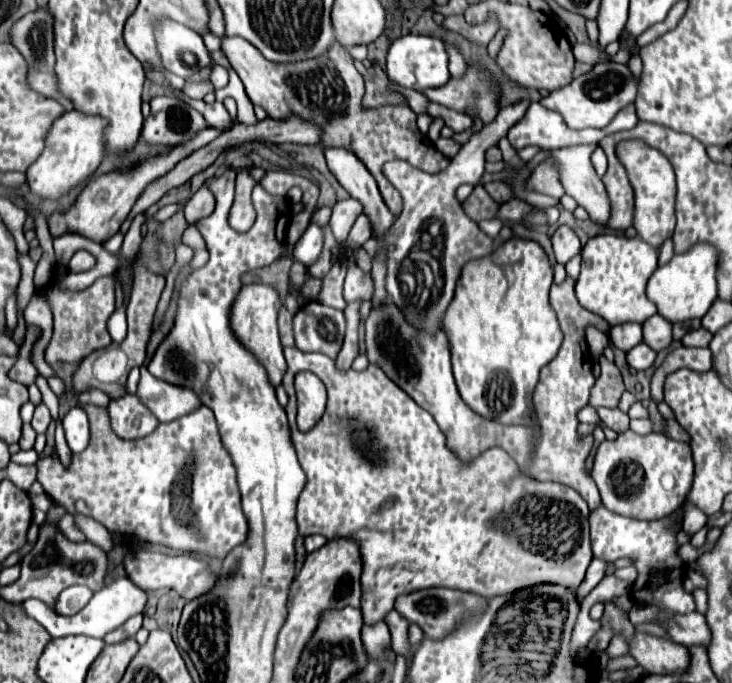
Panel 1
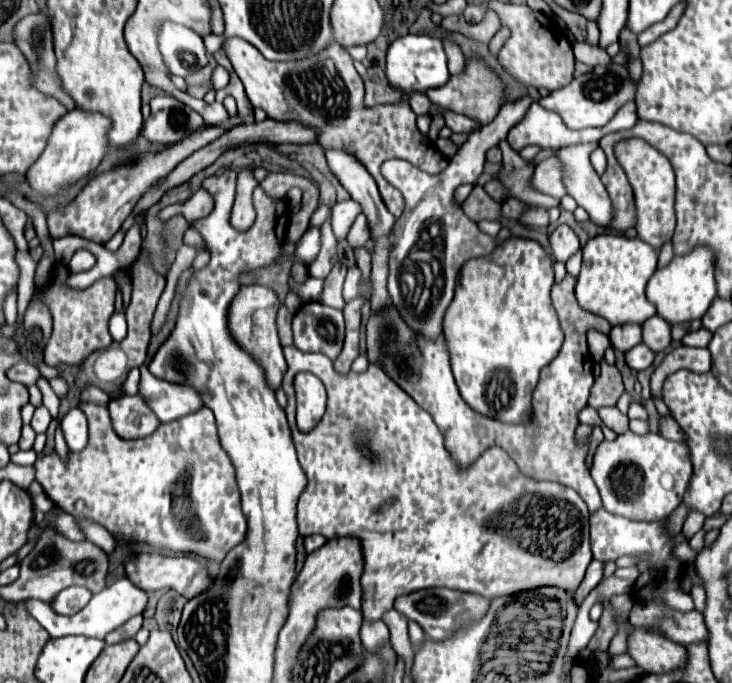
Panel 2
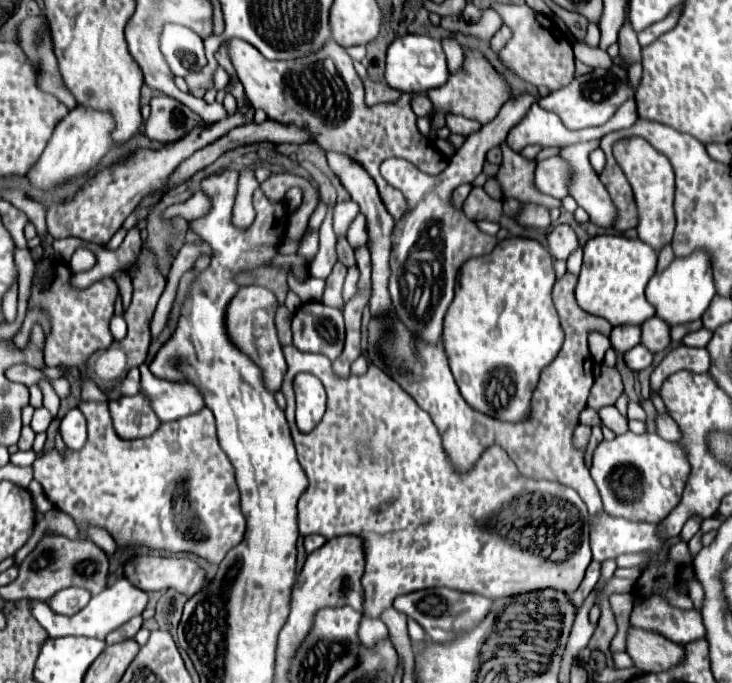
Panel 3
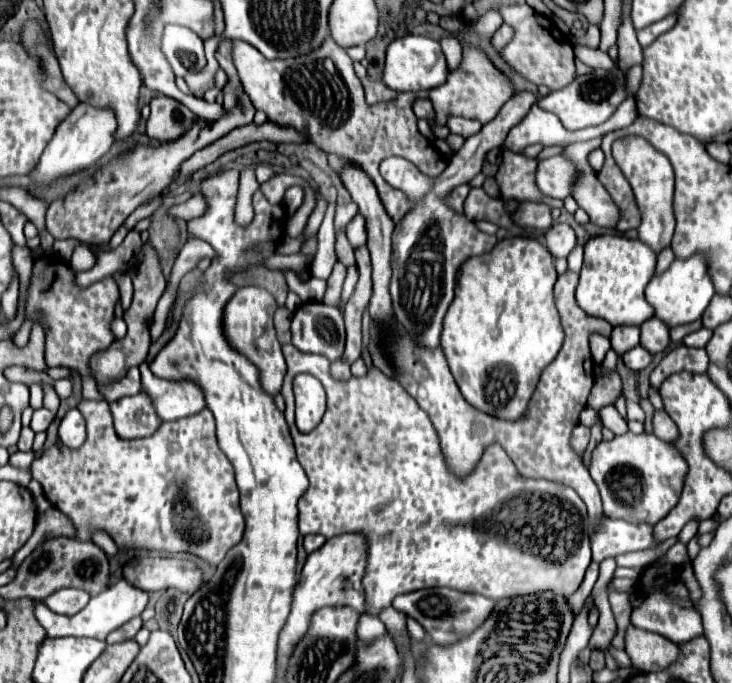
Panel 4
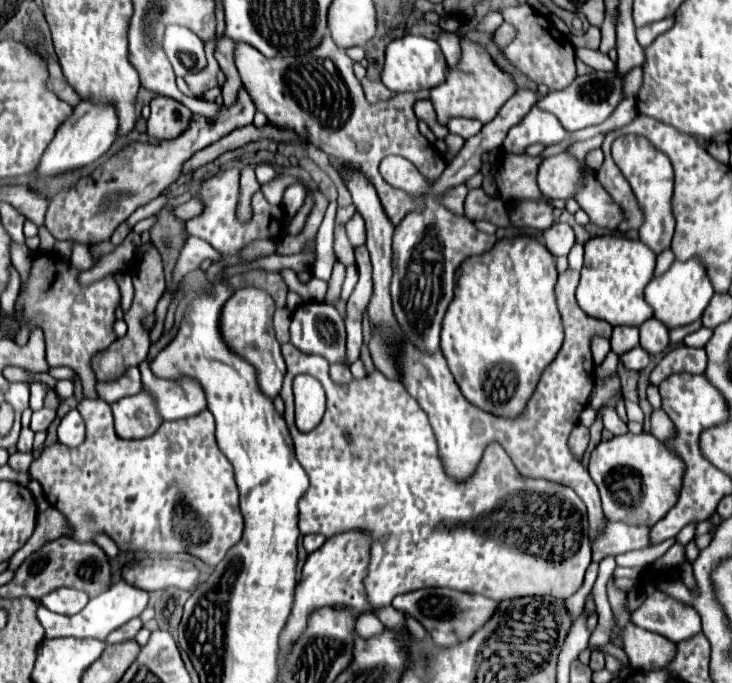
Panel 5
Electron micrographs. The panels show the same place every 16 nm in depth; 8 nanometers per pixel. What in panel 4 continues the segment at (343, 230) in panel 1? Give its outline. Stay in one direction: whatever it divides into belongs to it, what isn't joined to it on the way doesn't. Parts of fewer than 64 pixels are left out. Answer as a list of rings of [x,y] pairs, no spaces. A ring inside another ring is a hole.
[[[346,204],[346,206],[338,206],[336,208],[336,220],[334,220],[334,226],[344,230],[346,224],[354,218],[354,214],[358,214],[358,208],[356,204]]]

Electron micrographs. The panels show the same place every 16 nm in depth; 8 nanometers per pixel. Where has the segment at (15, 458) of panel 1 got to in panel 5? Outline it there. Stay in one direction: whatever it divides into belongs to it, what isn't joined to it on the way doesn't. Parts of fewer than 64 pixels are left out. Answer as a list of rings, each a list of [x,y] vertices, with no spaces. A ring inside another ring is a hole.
[[[16,452],[8,459],[8,464],[15,470],[27,471],[32,463],[32,454]]]

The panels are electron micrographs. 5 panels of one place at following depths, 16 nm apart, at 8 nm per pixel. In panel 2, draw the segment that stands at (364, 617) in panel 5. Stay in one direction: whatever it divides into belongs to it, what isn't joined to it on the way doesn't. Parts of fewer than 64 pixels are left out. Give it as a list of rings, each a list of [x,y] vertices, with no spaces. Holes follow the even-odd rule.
[[[362,620],[360,640],[362,640],[364,648],[374,650],[378,644],[386,642],[388,638],[390,638],[390,632],[382,620],[376,620],[376,624],[368,624],[368,620]]]

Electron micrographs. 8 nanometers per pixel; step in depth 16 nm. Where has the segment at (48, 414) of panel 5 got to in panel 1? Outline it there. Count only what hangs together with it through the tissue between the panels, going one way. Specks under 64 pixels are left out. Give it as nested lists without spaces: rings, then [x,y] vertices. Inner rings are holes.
[[[40,404],[38,408],[36,408],[36,412],[34,412],[34,418],[32,418],[32,428],[38,432],[38,434],[42,434],[42,432],[46,432],[46,428],[48,428],[48,424],[50,424],[50,412],[48,412],[48,408],[44,406],[44,404]]]

